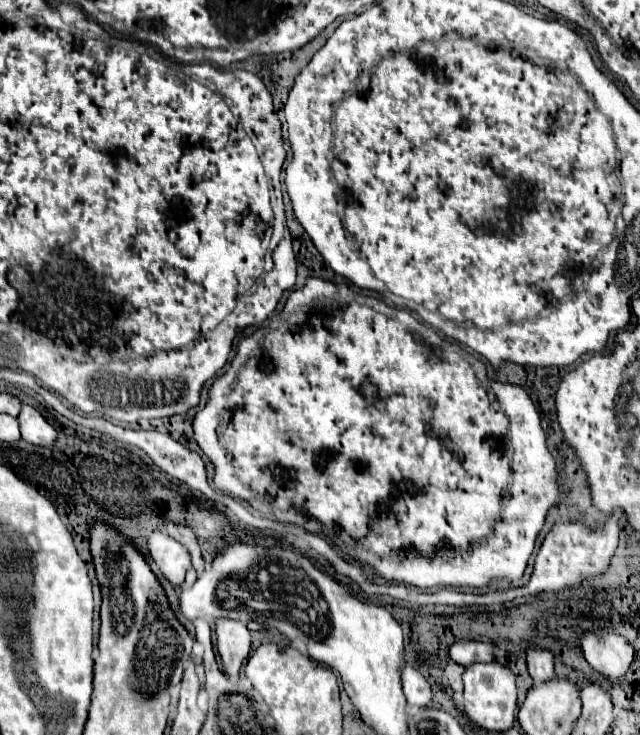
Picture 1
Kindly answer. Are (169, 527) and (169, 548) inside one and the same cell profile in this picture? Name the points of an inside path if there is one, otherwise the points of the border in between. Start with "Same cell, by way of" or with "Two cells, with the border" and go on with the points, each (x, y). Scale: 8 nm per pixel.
Two cells, with the border (163, 530), (168, 536), (175, 538), (186, 546), (189, 550), (193, 567)

